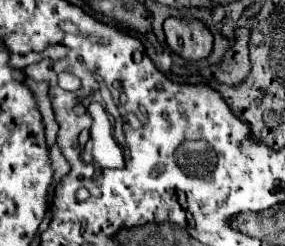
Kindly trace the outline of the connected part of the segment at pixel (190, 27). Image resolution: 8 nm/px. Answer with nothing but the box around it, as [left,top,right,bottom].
[164,19,212,61]

